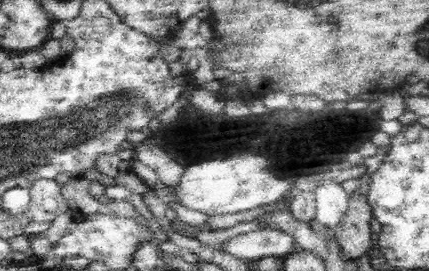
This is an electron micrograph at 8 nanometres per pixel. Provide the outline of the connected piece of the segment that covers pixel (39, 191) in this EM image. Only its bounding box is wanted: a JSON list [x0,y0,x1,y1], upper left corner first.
[28,179,69,221]

